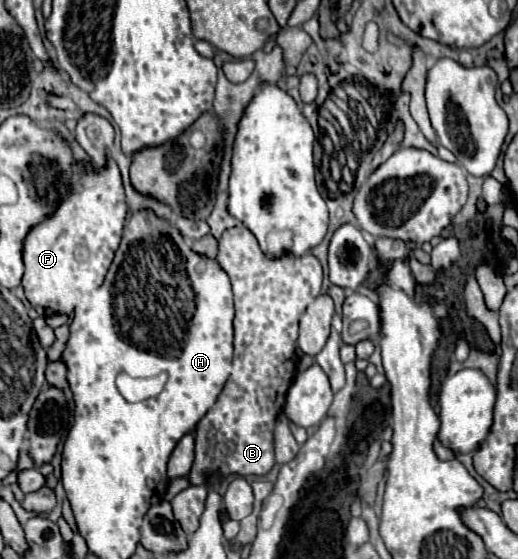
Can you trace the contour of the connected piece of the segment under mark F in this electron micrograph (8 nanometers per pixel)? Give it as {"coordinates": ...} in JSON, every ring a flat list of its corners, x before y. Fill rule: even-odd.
{"coordinates":[[108,158,108,166,98,172,94,172,92,166,86,166,86,174,78,178,78,184,82,186,82,192,72,190,54,216,32,228,24,240,26,272,22,286,32,308,42,318,72,314,84,292,102,286,106,270,122,240,126,202,116,162]]}

